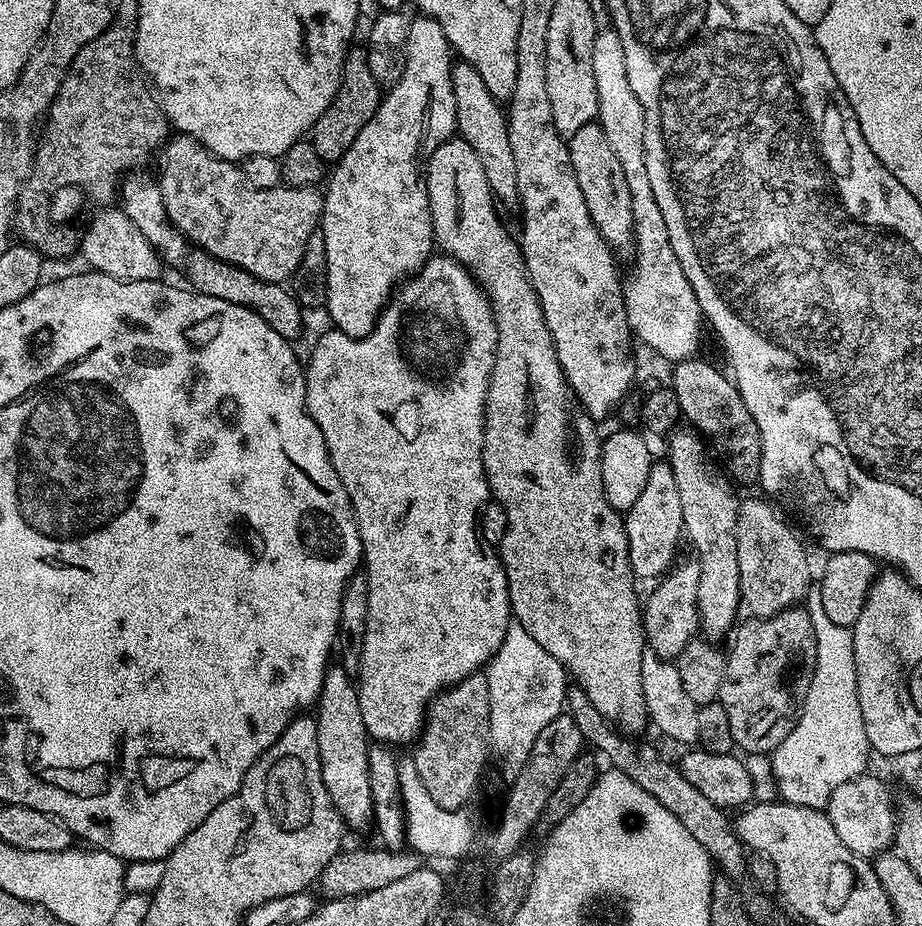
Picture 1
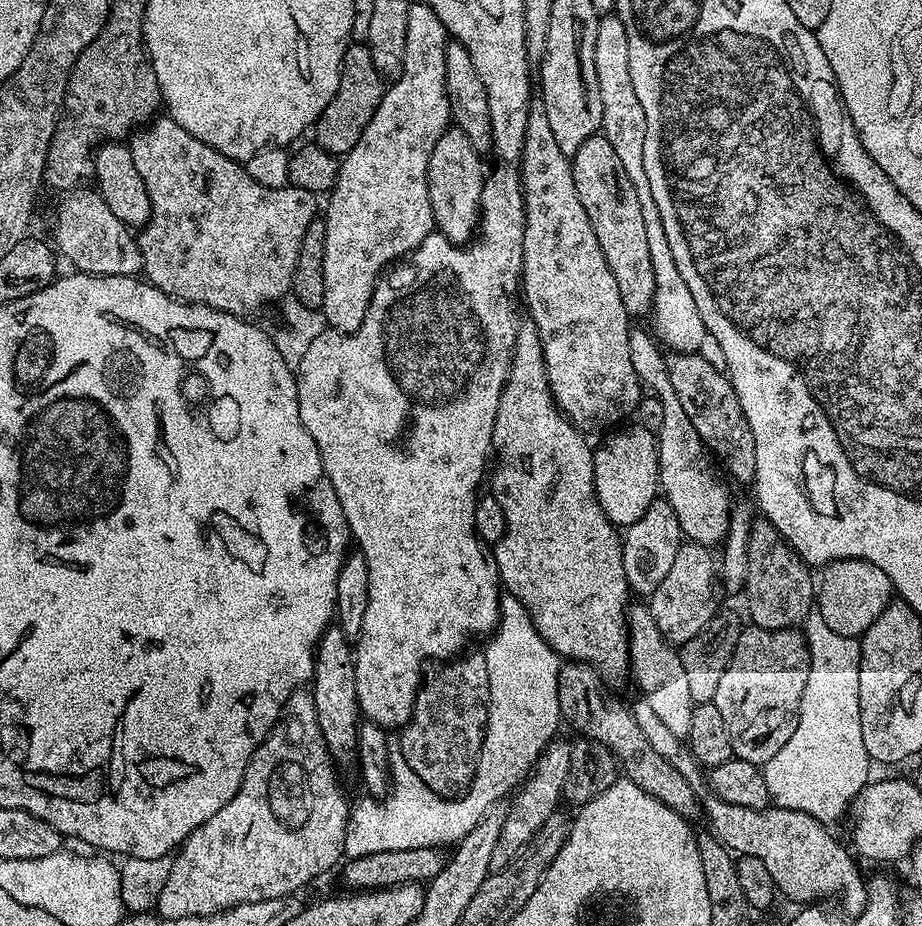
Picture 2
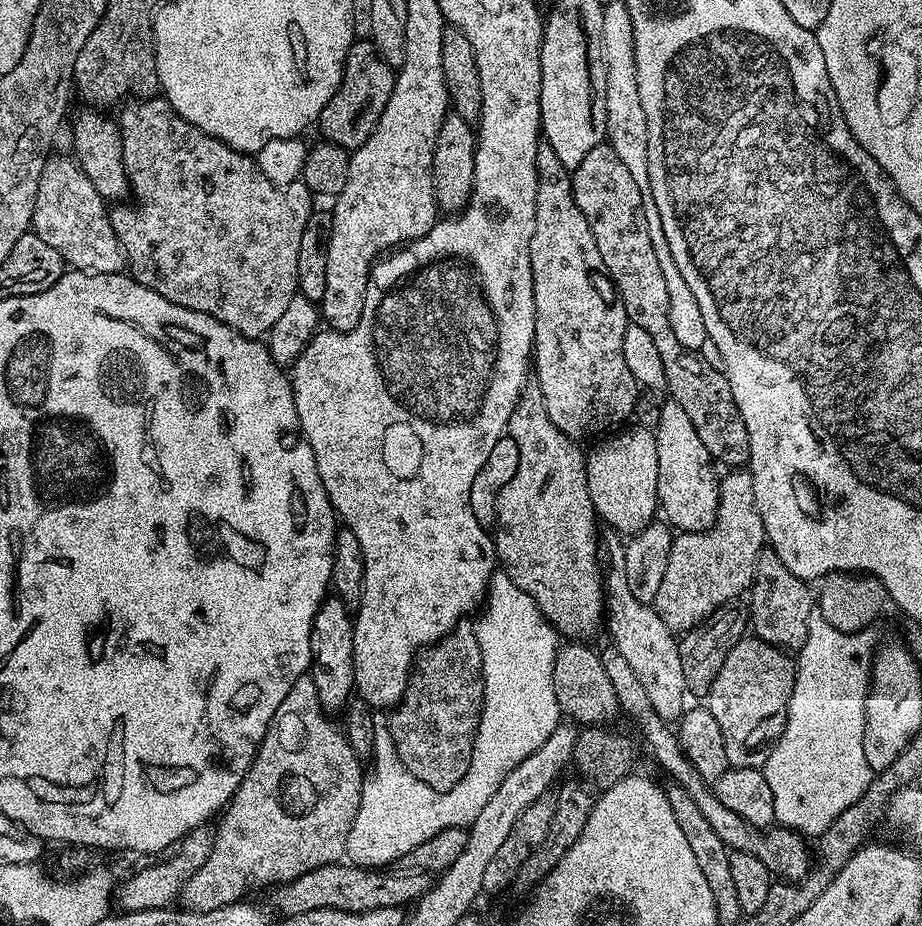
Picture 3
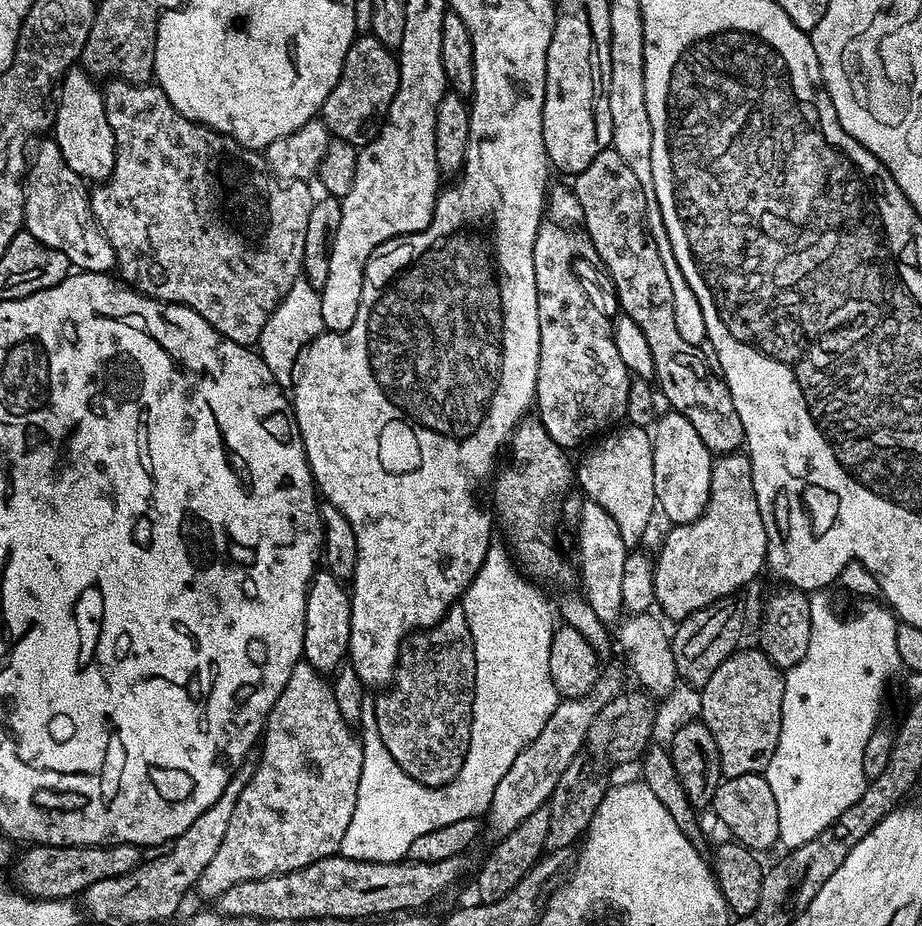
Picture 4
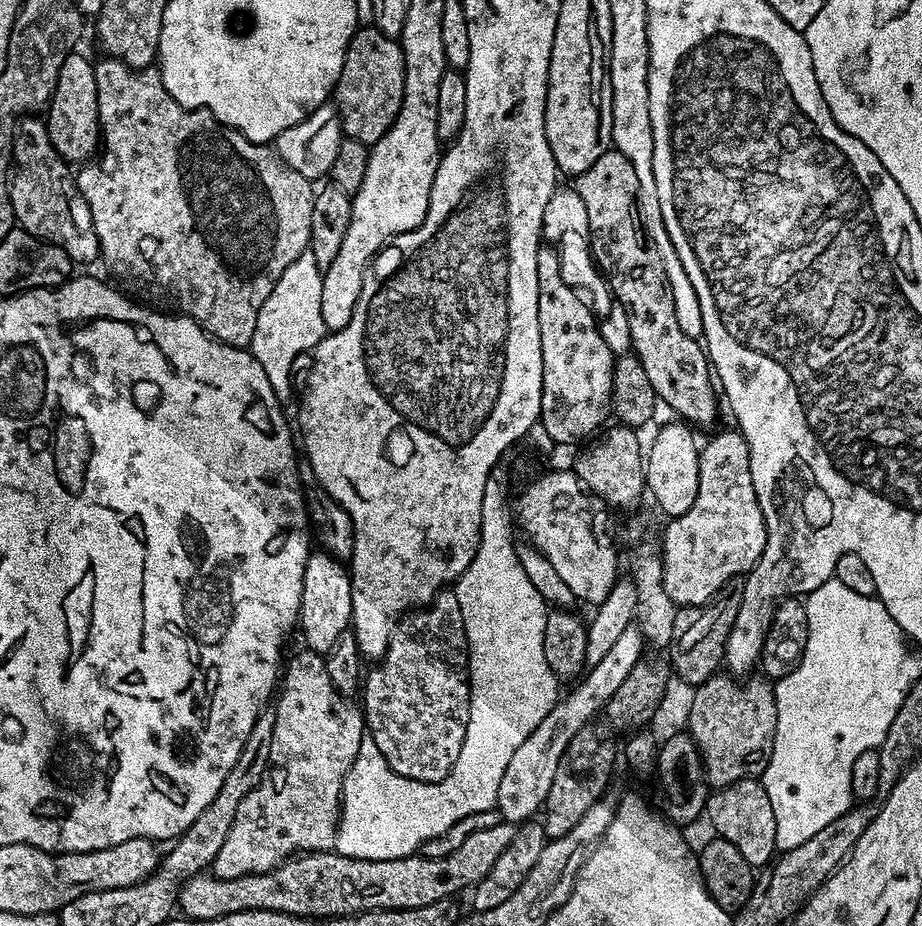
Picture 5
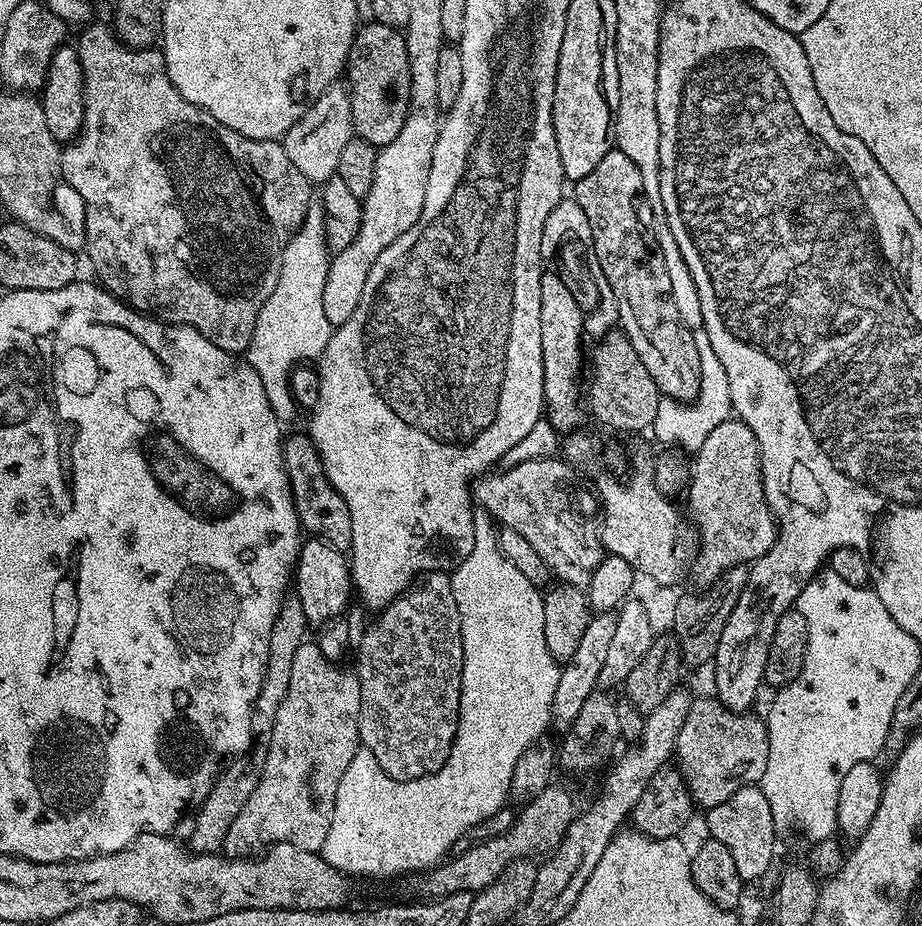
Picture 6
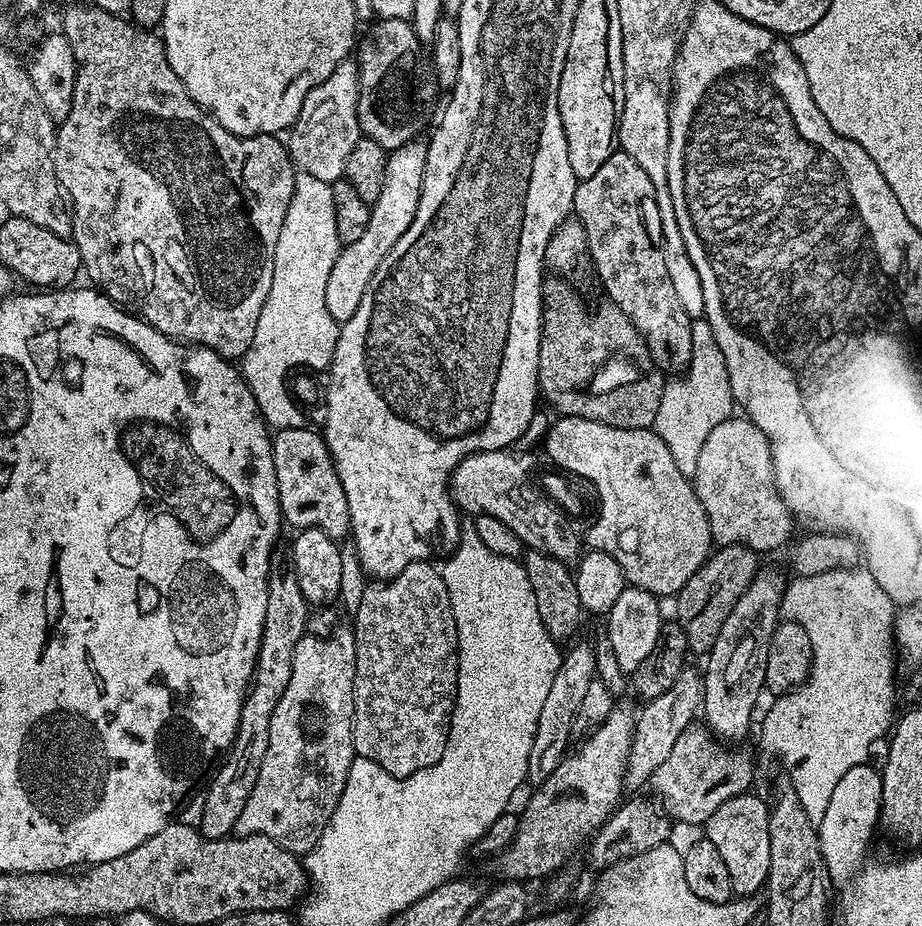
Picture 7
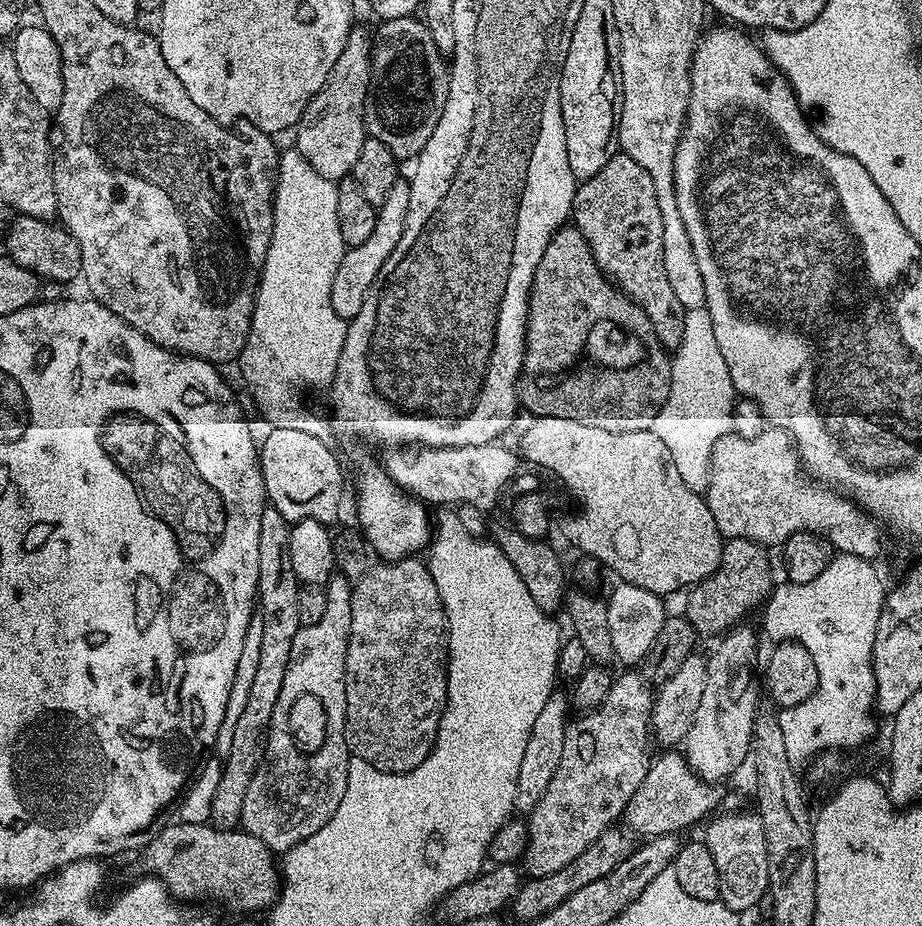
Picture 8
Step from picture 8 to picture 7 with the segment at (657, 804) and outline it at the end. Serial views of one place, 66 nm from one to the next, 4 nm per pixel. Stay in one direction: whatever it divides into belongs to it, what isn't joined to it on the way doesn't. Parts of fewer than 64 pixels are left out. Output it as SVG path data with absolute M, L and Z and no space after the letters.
M693 726L682 730L666 762L654 770L650 781L650 789L657 796L655 799L673 821L702 826L722 802L741 796L753 787L751 758L732 748L735 747L725 746L714 738L707 727Z

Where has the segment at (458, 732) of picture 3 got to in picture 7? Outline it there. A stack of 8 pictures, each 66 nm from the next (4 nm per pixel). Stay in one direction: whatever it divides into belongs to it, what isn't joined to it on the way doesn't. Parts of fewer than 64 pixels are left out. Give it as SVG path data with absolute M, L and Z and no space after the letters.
M419 560L410 562L393 580L369 583L369 588L356 604L356 665L354 666L354 714L352 715L352 745L357 756L370 758L391 776L409 776L426 766L434 766L446 750L448 724L452 720L452 708L456 705L456 679L458 678L458 630L454 622L454 610L450 606L450 594L446 594L443 571L435 563Z

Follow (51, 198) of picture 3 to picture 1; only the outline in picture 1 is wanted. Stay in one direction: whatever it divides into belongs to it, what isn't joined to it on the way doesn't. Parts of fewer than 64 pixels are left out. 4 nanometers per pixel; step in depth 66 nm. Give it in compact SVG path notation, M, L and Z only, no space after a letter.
M108 206L88 224L88 229L82 232L78 240L79 255L84 255L84 260L93 272L101 272L110 278L138 282L139 280L159 280L162 273L162 261L159 252L152 247L152 243L130 222L130 218L119 207Z

